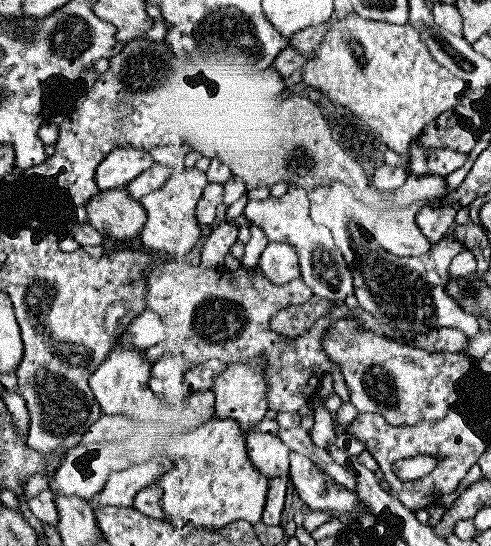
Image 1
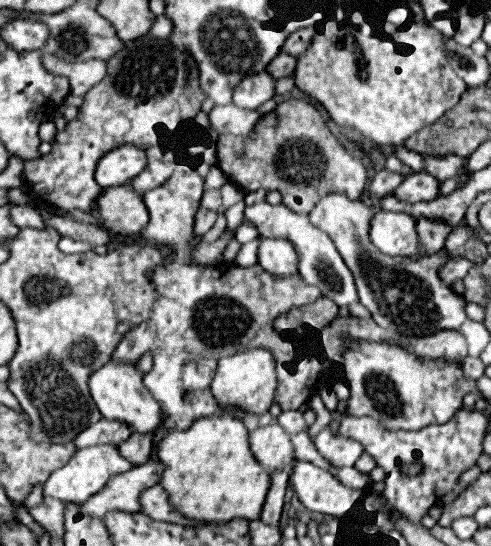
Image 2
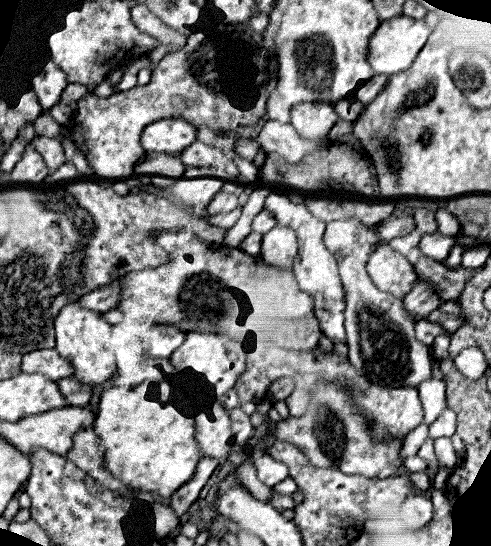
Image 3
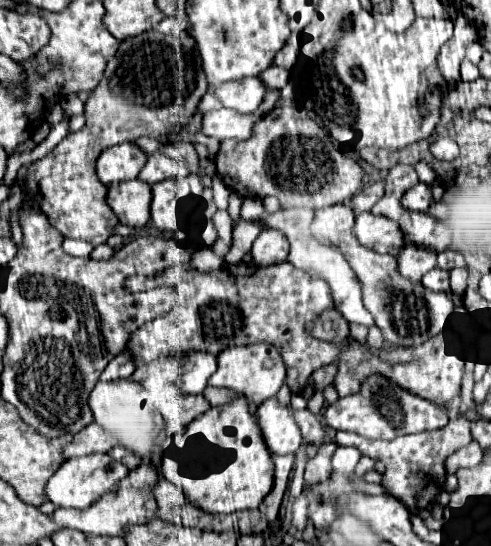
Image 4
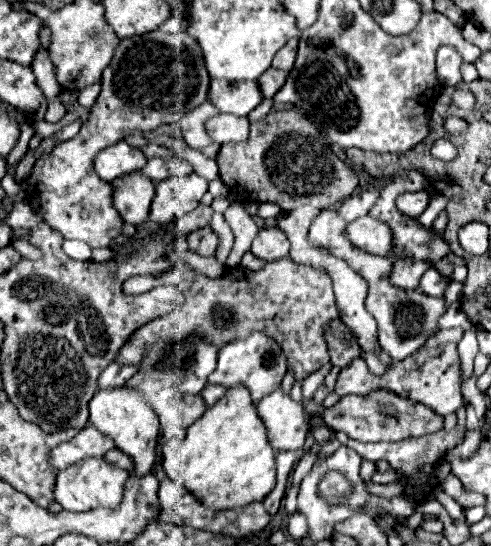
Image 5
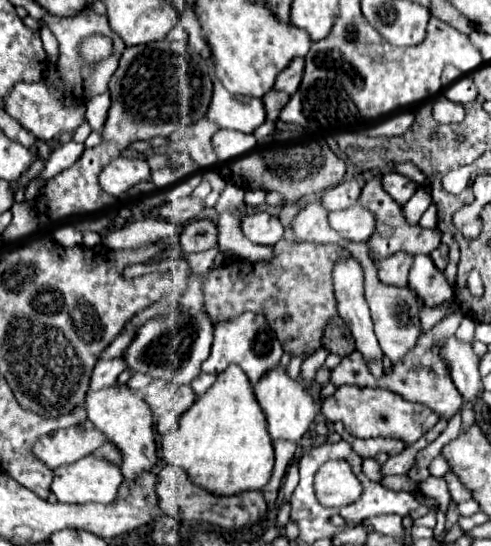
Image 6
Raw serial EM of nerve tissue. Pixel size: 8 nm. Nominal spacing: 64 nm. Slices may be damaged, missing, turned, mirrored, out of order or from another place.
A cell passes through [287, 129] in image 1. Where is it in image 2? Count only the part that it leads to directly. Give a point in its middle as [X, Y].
[290, 150]

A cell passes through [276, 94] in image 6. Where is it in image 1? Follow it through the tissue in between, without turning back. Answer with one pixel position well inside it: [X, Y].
[290, 60]

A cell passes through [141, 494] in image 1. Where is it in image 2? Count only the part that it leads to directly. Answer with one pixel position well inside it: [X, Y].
[155, 504]

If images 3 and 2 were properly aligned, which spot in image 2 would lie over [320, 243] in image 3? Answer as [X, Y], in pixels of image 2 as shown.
[310, 234]

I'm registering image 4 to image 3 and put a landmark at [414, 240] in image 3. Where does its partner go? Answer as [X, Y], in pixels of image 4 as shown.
[396, 194]

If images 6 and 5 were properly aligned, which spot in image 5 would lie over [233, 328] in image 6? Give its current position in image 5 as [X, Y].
[239, 341]

